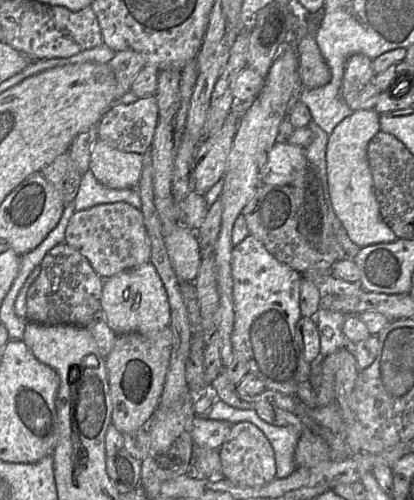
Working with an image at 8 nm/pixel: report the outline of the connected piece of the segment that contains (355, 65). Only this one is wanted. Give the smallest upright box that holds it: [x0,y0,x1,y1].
[341,54,381,109]

